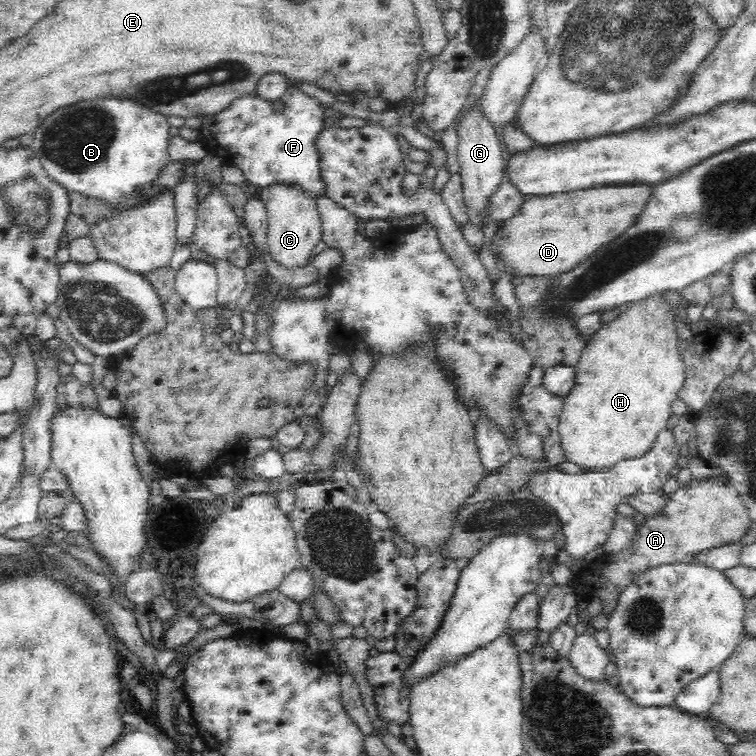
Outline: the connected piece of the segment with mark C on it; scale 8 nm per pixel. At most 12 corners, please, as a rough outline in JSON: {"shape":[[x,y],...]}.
{"shape":[[287,186],[257,191],[270,260],[310,266],[322,238],[317,202]]}

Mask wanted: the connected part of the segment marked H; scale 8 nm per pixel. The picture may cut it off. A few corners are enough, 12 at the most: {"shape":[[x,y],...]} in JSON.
{"shape":[[662,293],[604,322],[573,364],[570,462],[640,456],[686,382],[689,305]]}

